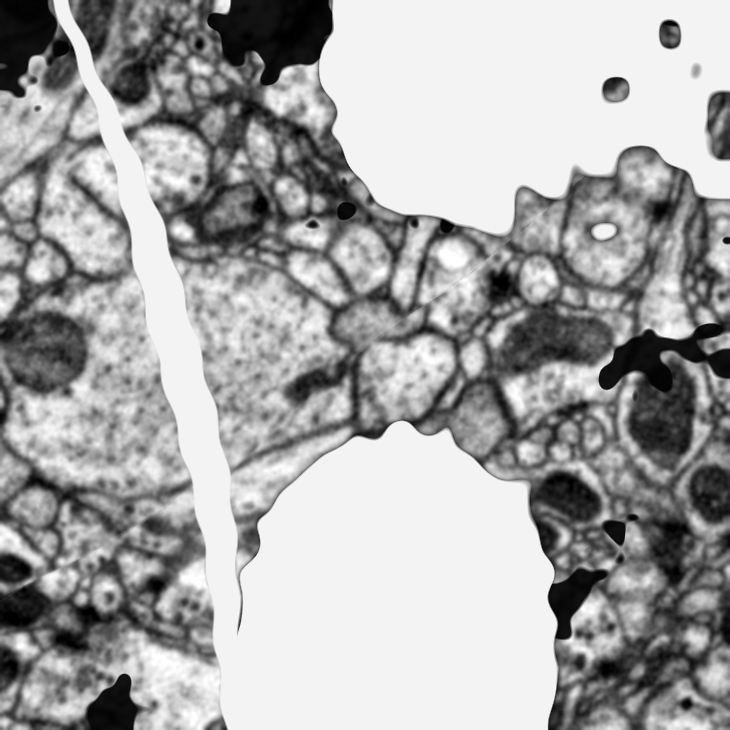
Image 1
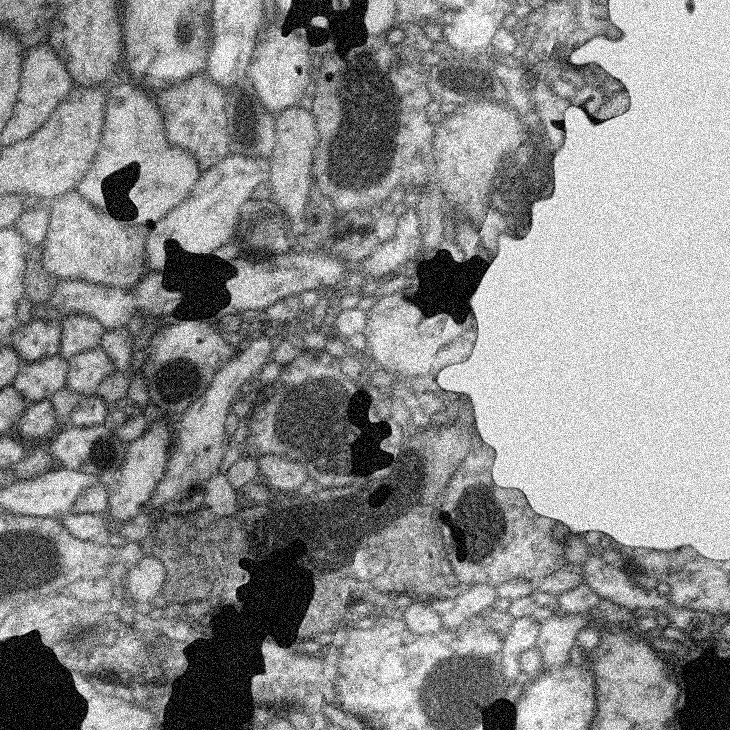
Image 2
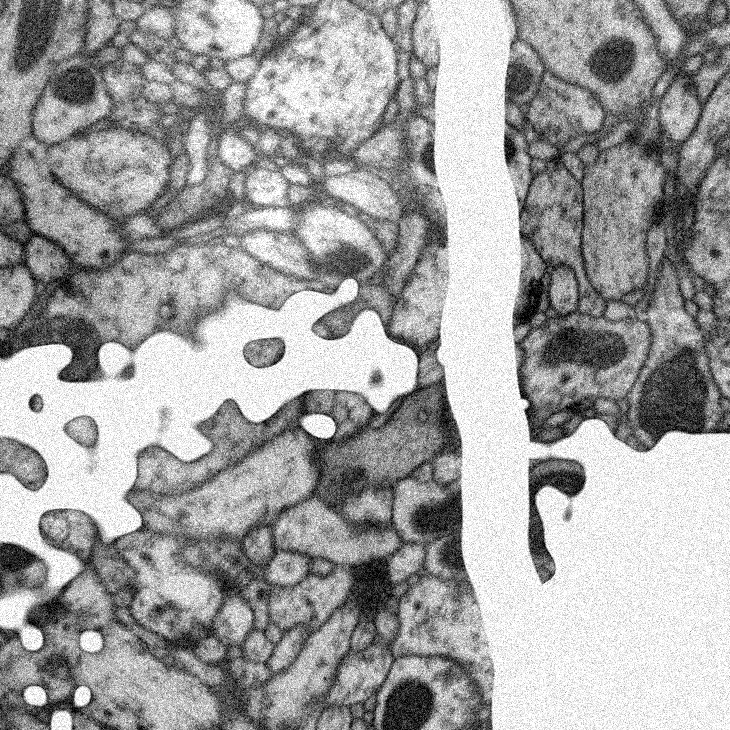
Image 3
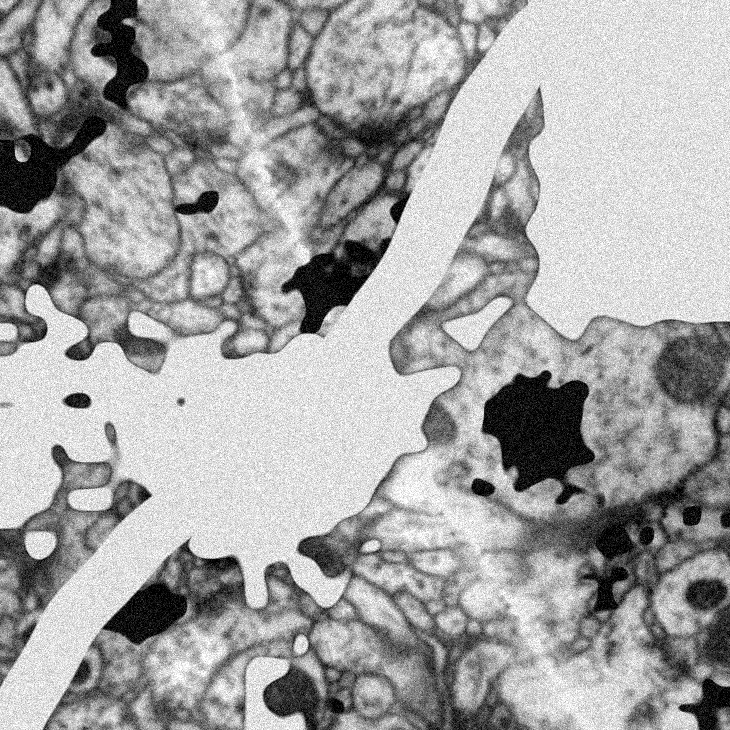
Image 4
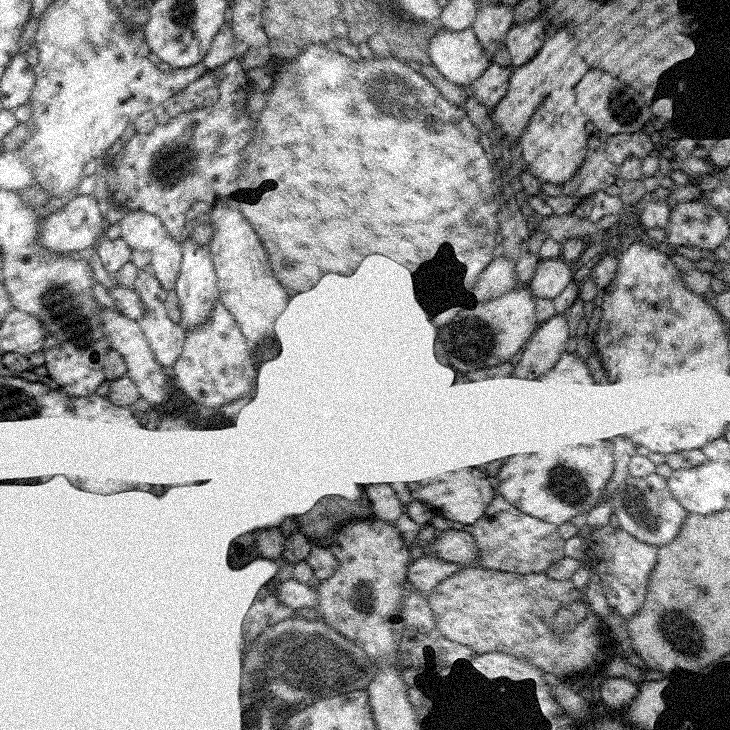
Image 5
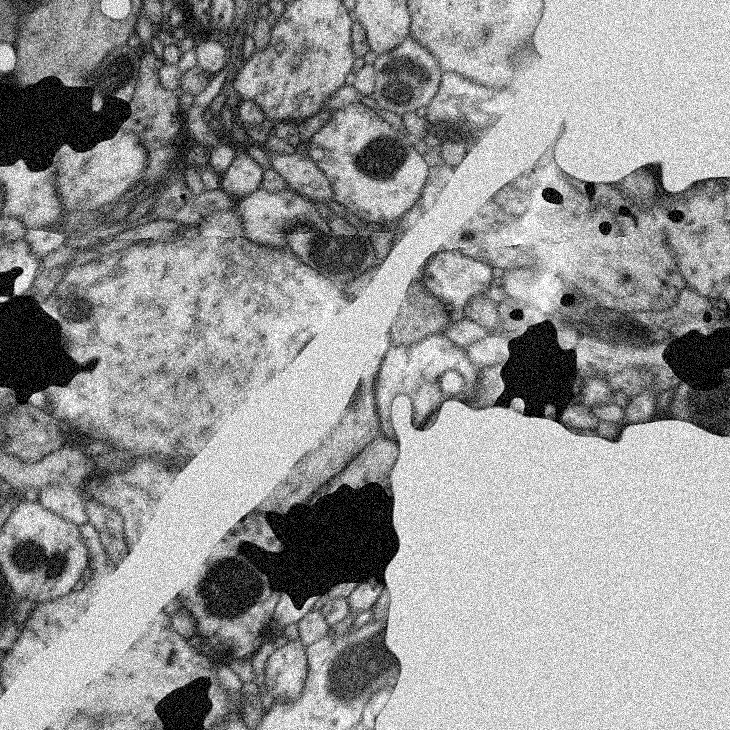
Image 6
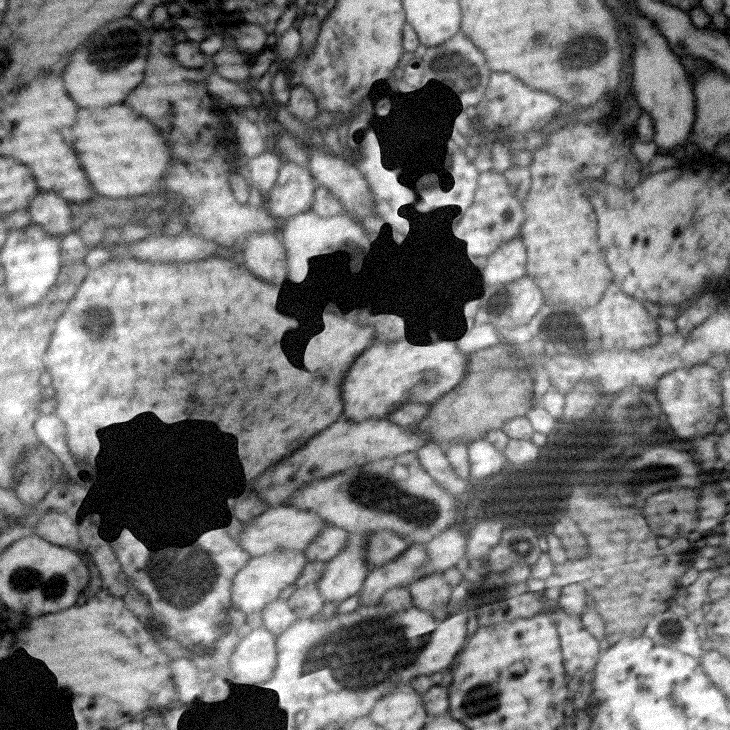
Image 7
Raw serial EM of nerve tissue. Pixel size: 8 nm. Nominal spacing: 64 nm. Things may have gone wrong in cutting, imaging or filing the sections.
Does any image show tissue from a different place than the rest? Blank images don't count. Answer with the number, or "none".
2

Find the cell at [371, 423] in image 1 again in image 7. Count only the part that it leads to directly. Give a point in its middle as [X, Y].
[384, 378]

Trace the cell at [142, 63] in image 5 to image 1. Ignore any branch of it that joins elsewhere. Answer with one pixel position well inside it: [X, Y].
[171, 696]

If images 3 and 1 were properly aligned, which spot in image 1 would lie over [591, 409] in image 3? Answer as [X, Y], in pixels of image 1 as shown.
[581, 412]

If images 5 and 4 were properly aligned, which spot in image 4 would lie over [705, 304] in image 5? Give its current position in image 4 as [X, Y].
[408, 0]

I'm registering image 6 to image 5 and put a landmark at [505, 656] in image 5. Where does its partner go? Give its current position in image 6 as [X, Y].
[685, 251]

